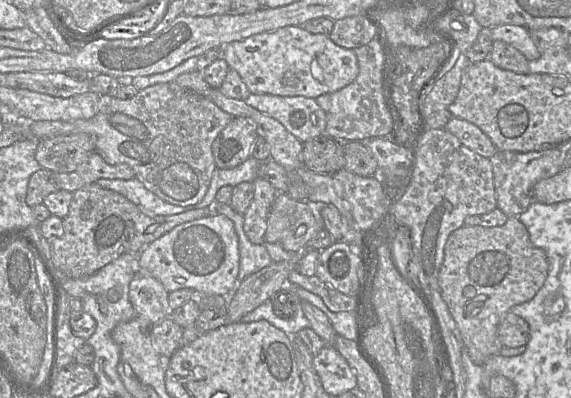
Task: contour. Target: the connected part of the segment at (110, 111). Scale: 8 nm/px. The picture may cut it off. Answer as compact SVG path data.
M175 82L158 83L137 92L130 99L113 98L105 109L90 119L70 121L32 121L29 130L38 139L60 135L87 133L95 142L95 152L110 165L127 164L149 191L159 198L176 206L189 206L199 203L206 195L212 174L217 168L212 145L220 132L233 119L221 110L208 96L202 96L177 85Z

